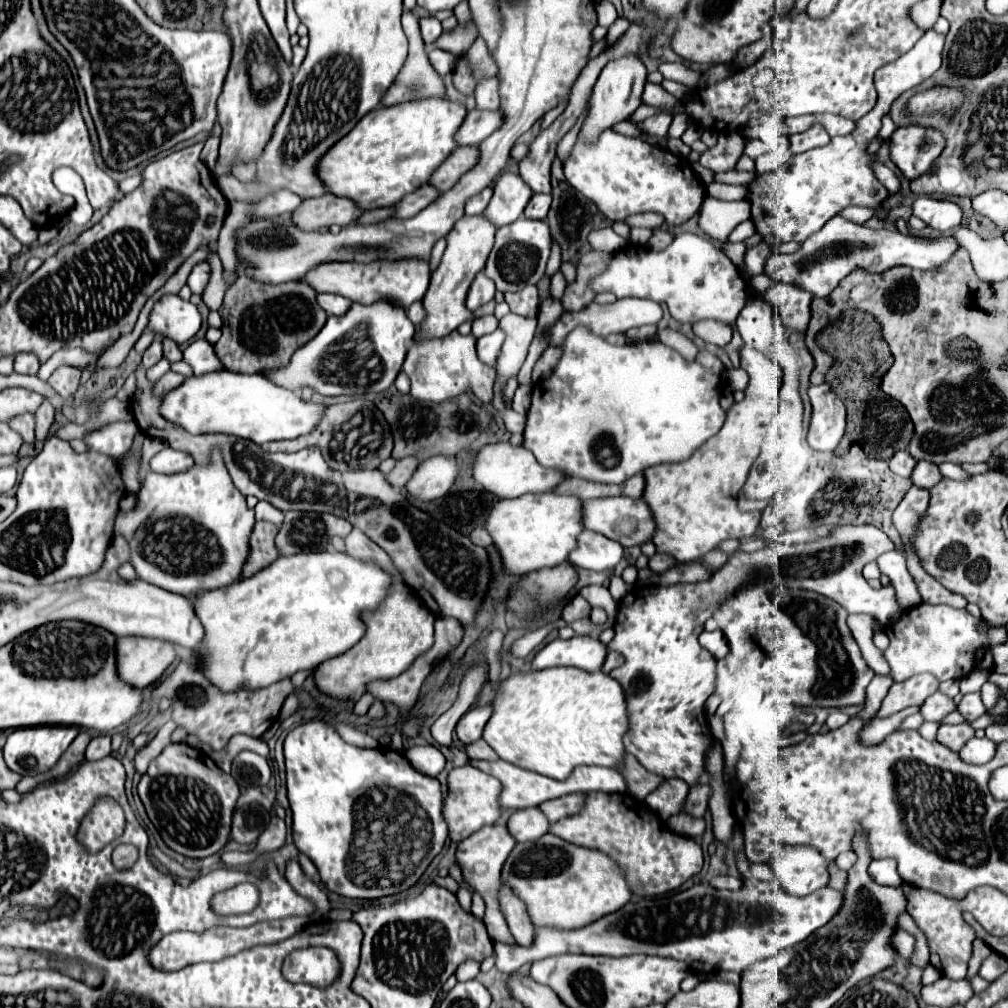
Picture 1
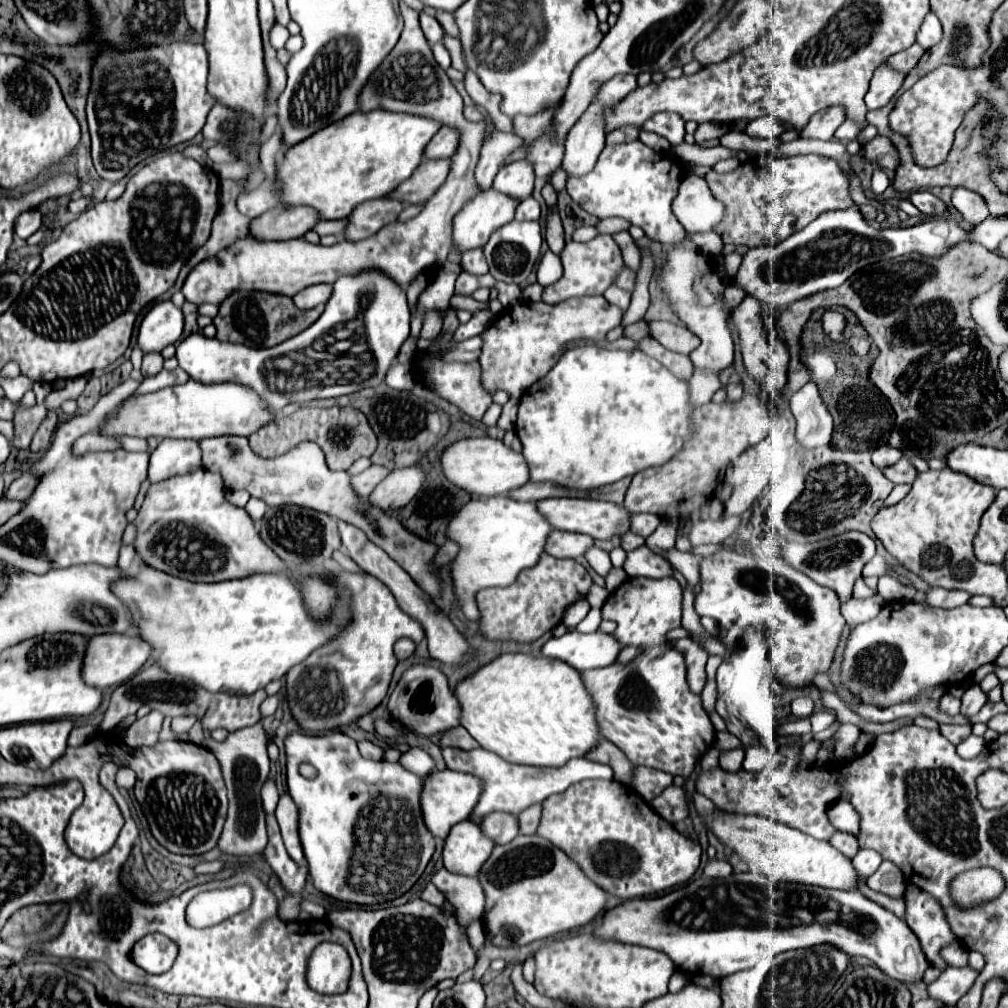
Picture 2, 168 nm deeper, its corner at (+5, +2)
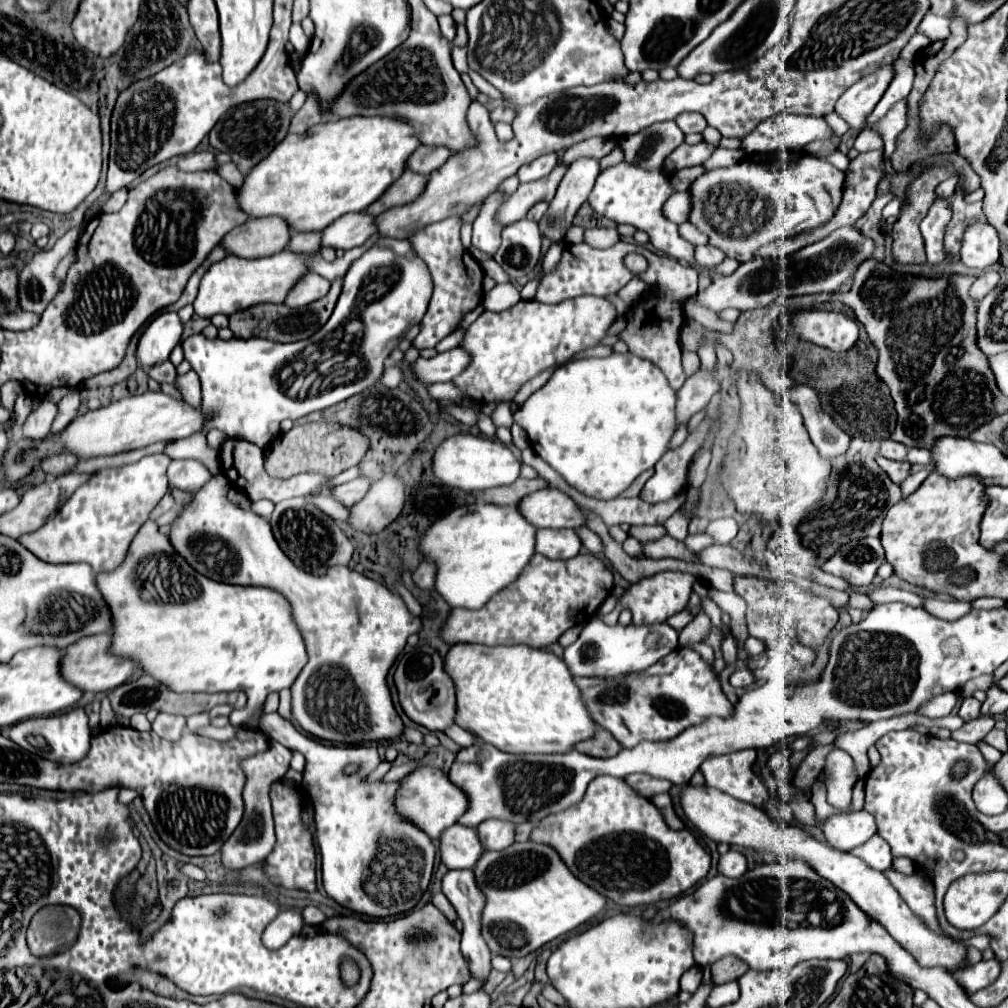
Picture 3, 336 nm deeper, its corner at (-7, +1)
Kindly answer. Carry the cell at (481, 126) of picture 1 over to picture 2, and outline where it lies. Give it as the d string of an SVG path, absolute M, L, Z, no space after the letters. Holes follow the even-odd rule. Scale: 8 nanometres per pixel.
M442 126L442 130L432 138L426 148L426 158L450 158L460 144L460 130L452 126Z

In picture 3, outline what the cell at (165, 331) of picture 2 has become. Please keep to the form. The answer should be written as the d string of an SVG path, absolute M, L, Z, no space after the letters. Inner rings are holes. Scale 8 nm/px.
M166 311L158 315L140 335L136 359L142 369L150 369L170 357L172 349L182 339L182 321L176 313Z

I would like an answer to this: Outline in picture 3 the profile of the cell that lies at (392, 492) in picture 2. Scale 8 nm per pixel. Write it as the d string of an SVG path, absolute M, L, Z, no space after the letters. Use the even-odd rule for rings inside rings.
M394 475L374 481L368 493L350 507L348 523L358 533L380 533L404 507L404 483Z

